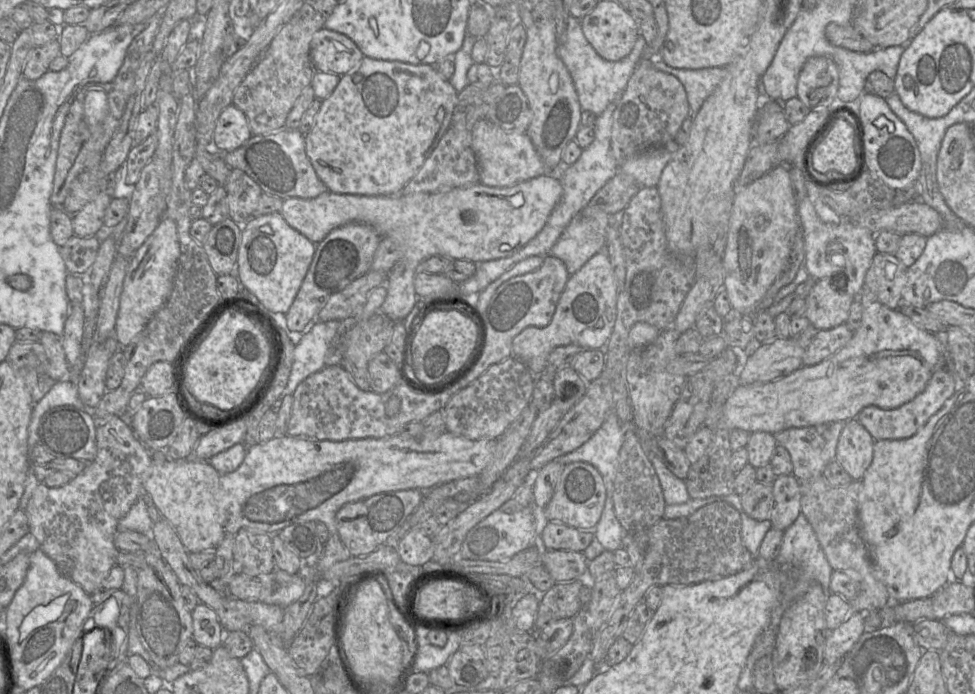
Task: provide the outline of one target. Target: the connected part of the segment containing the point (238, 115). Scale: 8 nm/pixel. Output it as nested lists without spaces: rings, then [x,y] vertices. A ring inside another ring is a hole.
[[[231,104],[221,112],[214,130],[214,144],[221,151],[232,151],[241,147],[252,132],[245,114]]]

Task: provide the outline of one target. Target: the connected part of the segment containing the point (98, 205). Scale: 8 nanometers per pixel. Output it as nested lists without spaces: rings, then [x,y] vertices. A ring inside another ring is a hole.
[[[102,192],[75,215],[71,215],[74,235],[89,237],[95,236],[99,231],[105,231],[103,218],[112,199],[108,192]]]

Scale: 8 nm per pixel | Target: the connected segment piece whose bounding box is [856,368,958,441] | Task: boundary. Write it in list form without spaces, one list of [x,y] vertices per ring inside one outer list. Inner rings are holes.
[[[939,368],[933,373],[925,389],[911,401],[894,409],[883,409],[874,405],[867,406],[861,410],[856,419],[875,441],[909,438],[916,434],[930,417],[942,408],[944,403],[953,396],[957,387],[958,383],[954,376],[946,368]]]

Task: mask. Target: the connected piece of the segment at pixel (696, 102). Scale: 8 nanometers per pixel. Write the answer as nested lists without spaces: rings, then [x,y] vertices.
[[[659,56],[654,57],[652,62],[657,70],[675,76],[682,83],[692,116],[700,110],[704,101],[715,91],[727,70],[726,67],[677,69],[665,64]]]

